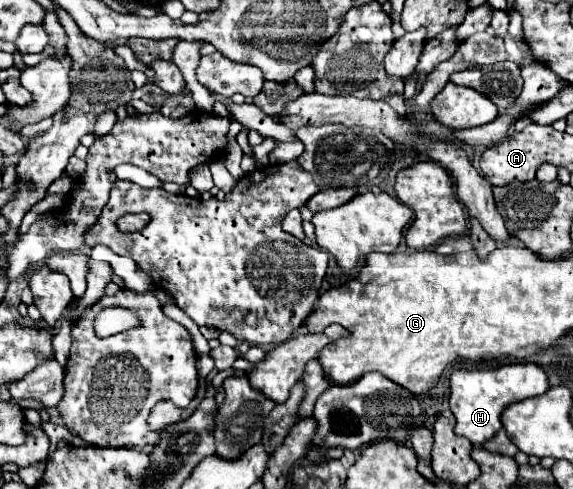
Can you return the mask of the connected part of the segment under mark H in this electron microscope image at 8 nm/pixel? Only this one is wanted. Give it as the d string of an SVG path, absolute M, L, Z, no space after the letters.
M509 364L495 370L455 370L451 374L451 412L457 420L455 434L465 436L471 444L481 446L501 430L501 414L507 406L545 394L551 388L547 374L537 364Z

